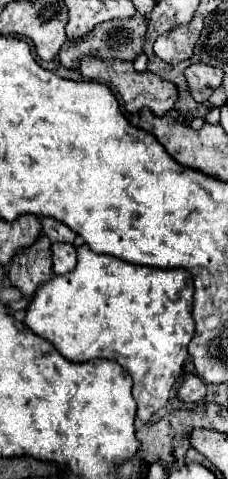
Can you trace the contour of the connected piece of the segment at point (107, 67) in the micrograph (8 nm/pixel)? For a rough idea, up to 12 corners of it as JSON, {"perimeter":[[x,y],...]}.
{"perimeter":[[84,56],[80,74],[116,90],[130,114],[172,110],[176,86],[132,62]]}

